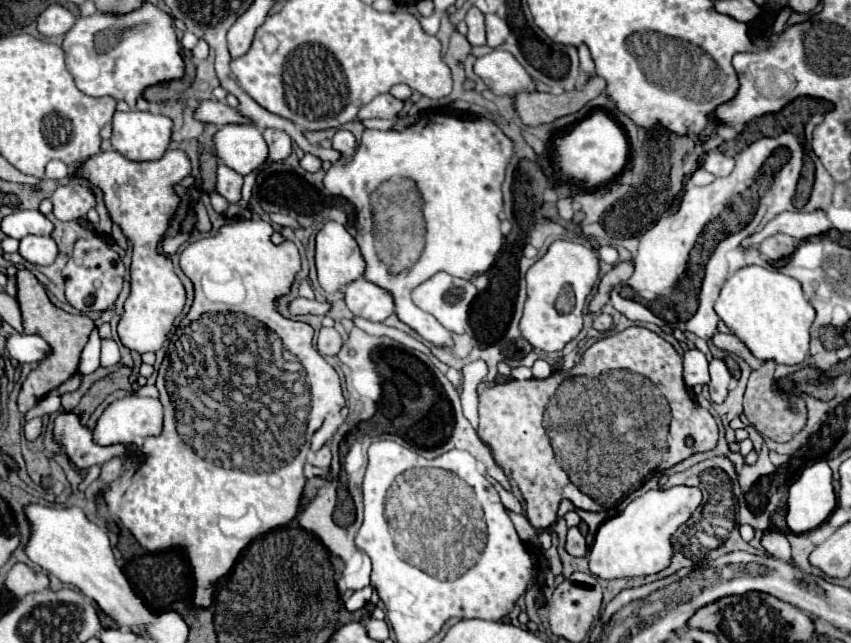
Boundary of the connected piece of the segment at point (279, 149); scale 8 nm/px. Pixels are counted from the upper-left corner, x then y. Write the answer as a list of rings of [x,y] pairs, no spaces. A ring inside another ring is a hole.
[[[263,129],[263,137],[265,137],[265,143],[269,147],[269,157],[267,157],[267,163],[277,163],[277,161],[283,161],[291,155],[291,137],[285,133],[285,131],[279,131],[279,129]]]

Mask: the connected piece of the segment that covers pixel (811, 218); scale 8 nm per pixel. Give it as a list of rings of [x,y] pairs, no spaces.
[[[785,211],[785,213],[779,213],[775,219],[771,219],[761,231],[743,239],[739,247],[741,249],[757,247],[763,239],[773,237],[777,233],[787,233],[793,239],[803,241],[811,235],[821,235],[829,229],[831,229],[831,223],[823,211],[815,211],[815,213],[789,213],[789,211]]]

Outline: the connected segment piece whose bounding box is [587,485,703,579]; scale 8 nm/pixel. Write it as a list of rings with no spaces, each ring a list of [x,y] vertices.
[[[671,487],[655,489],[637,497],[627,505],[623,513],[605,521],[595,537],[595,543],[589,551],[589,569],[601,579],[619,579],[619,577],[637,577],[637,575],[655,575],[671,563],[671,535],[683,525],[691,513],[703,503],[703,493],[697,487]]]

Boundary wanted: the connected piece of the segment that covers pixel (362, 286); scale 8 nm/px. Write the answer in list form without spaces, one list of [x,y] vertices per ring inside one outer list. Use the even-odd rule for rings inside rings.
[[[363,277],[345,287],[345,303],[355,317],[369,321],[385,321],[395,311],[393,297]]]

